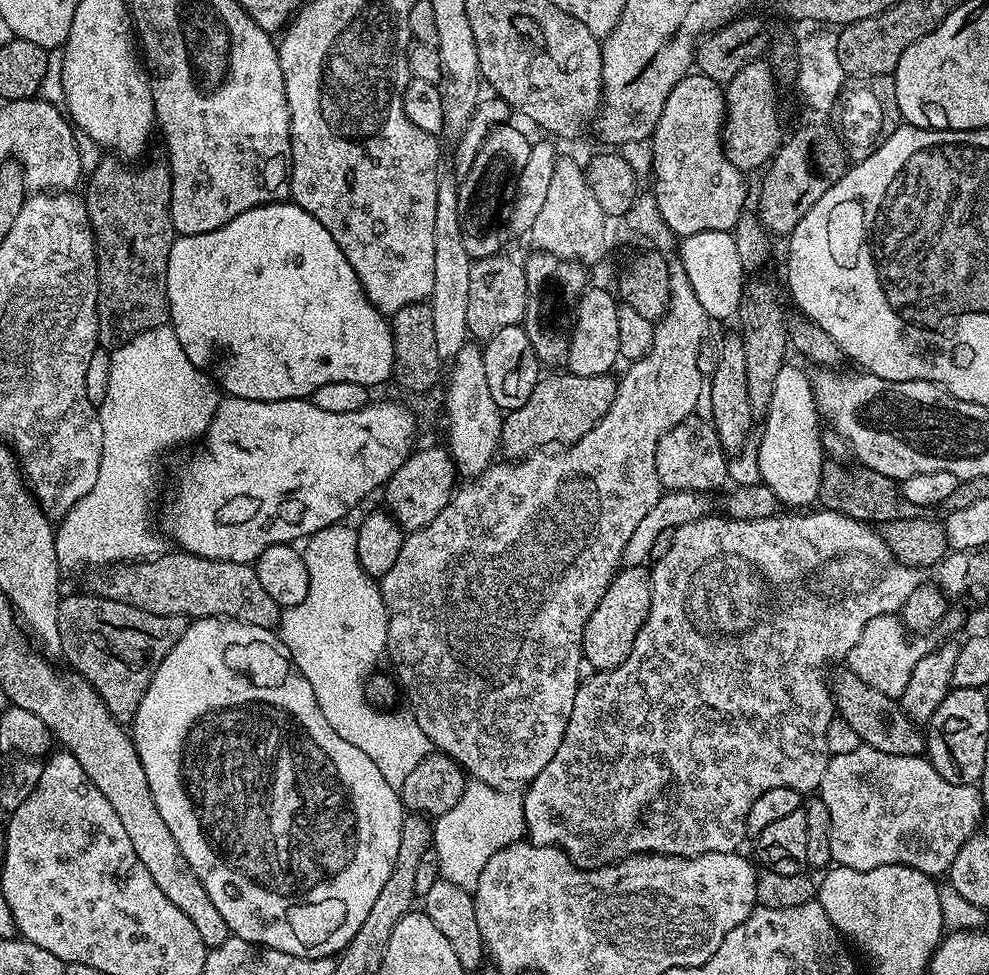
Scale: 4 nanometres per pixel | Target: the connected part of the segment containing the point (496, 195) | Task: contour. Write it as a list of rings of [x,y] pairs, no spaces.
[[[511,123],[493,128],[492,133],[482,142],[470,174],[459,181],[460,224],[463,245],[472,260],[481,260],[501,255],[504,239],[510,236],[512,207],[518,190],[518,178],[530,162],[531,139],[527,140]]]

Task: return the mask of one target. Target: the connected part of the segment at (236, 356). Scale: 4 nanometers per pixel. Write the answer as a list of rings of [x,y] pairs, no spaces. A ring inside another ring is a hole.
[[[281,202],[263,204],[254,210],[246,210],[246,214],[238,214],[226,226],[218,226],[218,230],[210,230],[202,234],[189,236],[177,235],[168,255],[168,318],[174,334],[178,334],[178,342],[182,342],[182,350],[186,350],[186,358],[194,362],[198,370],[202,370],[228,396],[250,398],[251,400],[302,400],[311,398],[318,386],[327,386],[329,382],[358,382],[368,389],[375,389],[375,384],[384,384],[393,379],[394,338],[389,317],[378,311],[366,298],[366,290],[362,290],[362,282],[358,282],[358,274],[354,274],[354,266],[342,254],[338,242],[330,238],[330,230],[297,204]]]

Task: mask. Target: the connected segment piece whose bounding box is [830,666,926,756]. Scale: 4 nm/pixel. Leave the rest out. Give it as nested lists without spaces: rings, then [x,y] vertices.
[[[846,666],[841,667],[837,676],[835,673],[831,677],[830,695],[838,716],[850,723],[858,738],[874,750],[903,756],[925,755],[925,733],[901,710],[899,703],[893,697],[874,690],[874,686],[866,686],[866,682],[862,682],[862,678],[858,678],[858,674],[854,674]]]

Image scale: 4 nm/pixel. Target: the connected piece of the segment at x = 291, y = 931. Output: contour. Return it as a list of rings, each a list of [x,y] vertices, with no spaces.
[[[202,616],[193,619],[152,675],[136,717],[132,719],[130,735],[136,743],[142,770],[146,770],[146,782],[150,782],[150,794],[154,794],[158,814],[162,814],[170,834],[174,834],[182,858],[190,862],[194,874],[198,874],[198,882],[202,882],[206,894],[210,894],[210,902],[214,902],[218,914],[226,918],[229,933],[262,948],[283,950],[298,958],[335,957],[343,952],[350,938],[358,934],[362,922],[366,922],[374,898],[390,878],[392,860],[398,858],[402,801],[399,791],[382,778],[367,756],[362,756],[357,748],[350,746],[350,742],[329,731],[310,686],[293,664],[279,635],[273,629],[243,624],[241,620],[231,618]]]

